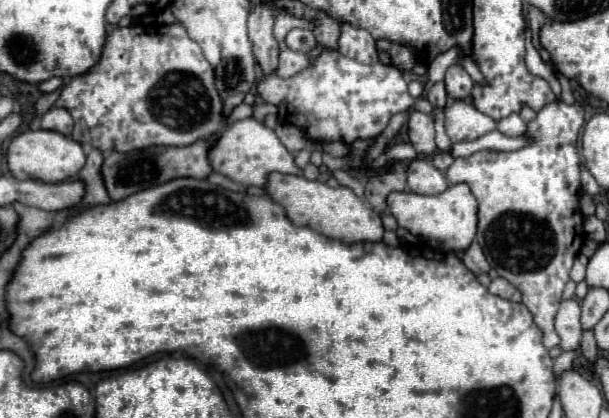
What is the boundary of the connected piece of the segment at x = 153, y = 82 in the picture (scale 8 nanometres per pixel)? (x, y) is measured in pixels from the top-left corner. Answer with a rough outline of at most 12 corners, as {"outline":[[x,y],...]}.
{"outline":[[182,23],[114,29],[58,107],[100,151],[186,147],[224,115]]}

